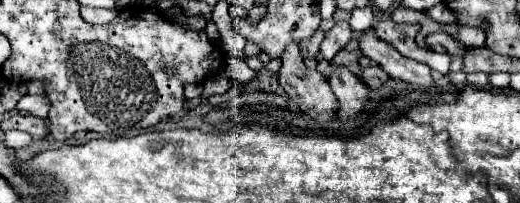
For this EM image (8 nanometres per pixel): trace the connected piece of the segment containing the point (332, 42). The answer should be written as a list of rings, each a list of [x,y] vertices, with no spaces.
[[[337,22],[327,34],[325,34],[325,40],[321,44],[321,54],[325,60],[331,60],[341,48],[347,46],[347,42],[351,40],[353,36],[353,30],[347,22]]]

